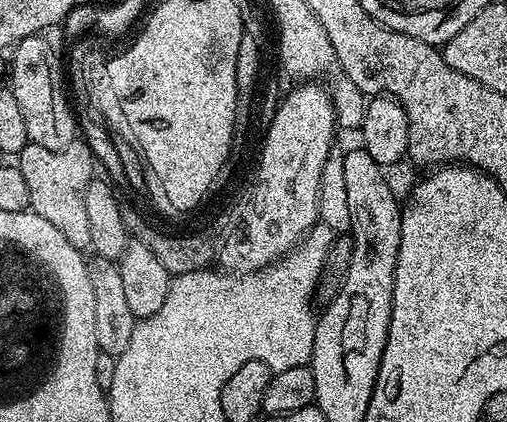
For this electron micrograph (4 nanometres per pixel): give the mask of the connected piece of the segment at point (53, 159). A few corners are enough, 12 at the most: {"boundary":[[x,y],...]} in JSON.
{"boundary":[[83,141],[31,143],[16,157],[30,210],[90,247],[84,193],[96,170]]}

